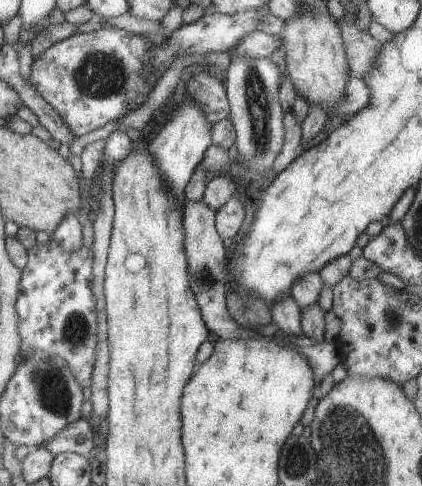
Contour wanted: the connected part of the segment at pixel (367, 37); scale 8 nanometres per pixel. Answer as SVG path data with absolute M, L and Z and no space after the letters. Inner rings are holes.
M344 18L339 21L335 20L335 22L340 30L346 62L350 68L351 76L361 78L372 65L378 46L390 40L392 34L373 20L367 26L367 31L358 29L355 23L345 23Z

